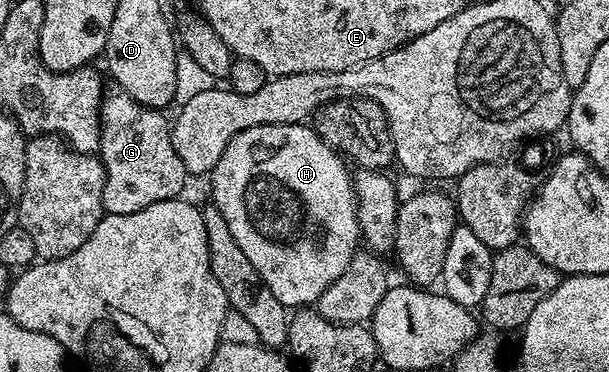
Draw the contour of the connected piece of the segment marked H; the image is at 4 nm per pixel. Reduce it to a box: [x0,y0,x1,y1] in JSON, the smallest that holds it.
[211,123,361,309]

